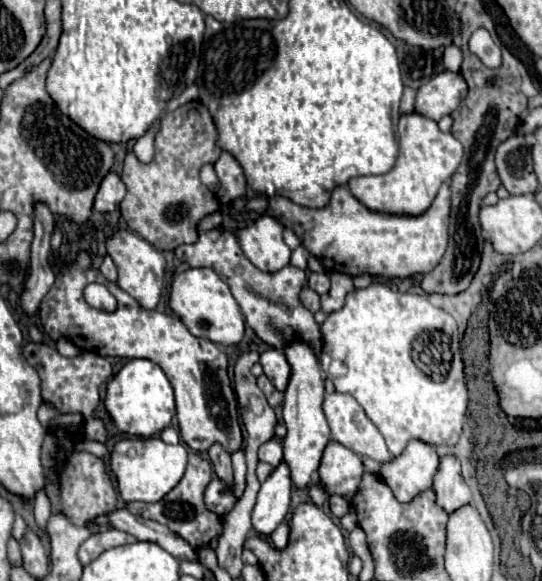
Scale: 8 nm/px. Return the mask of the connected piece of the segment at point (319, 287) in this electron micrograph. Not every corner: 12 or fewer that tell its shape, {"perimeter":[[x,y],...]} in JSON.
{"perimeter":[[312,273],[308,279],[316,293],[330,291],[326,273]]}

